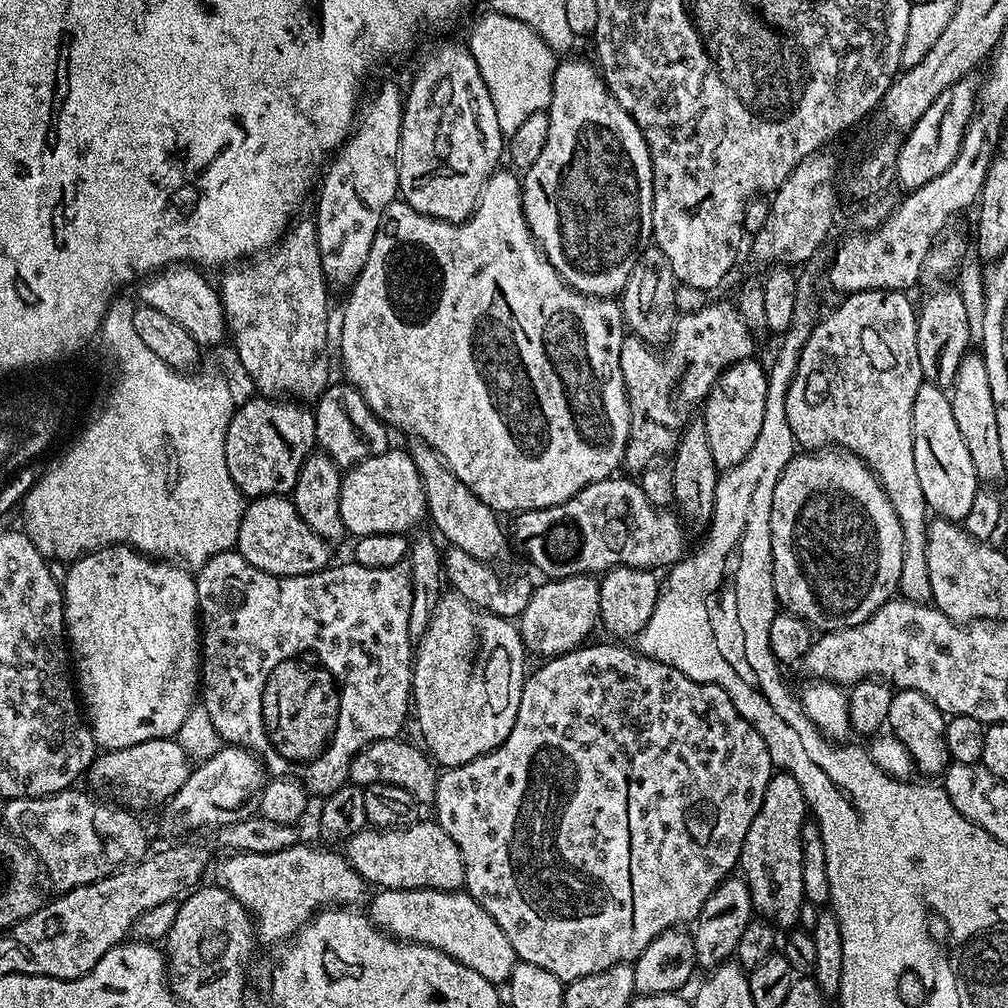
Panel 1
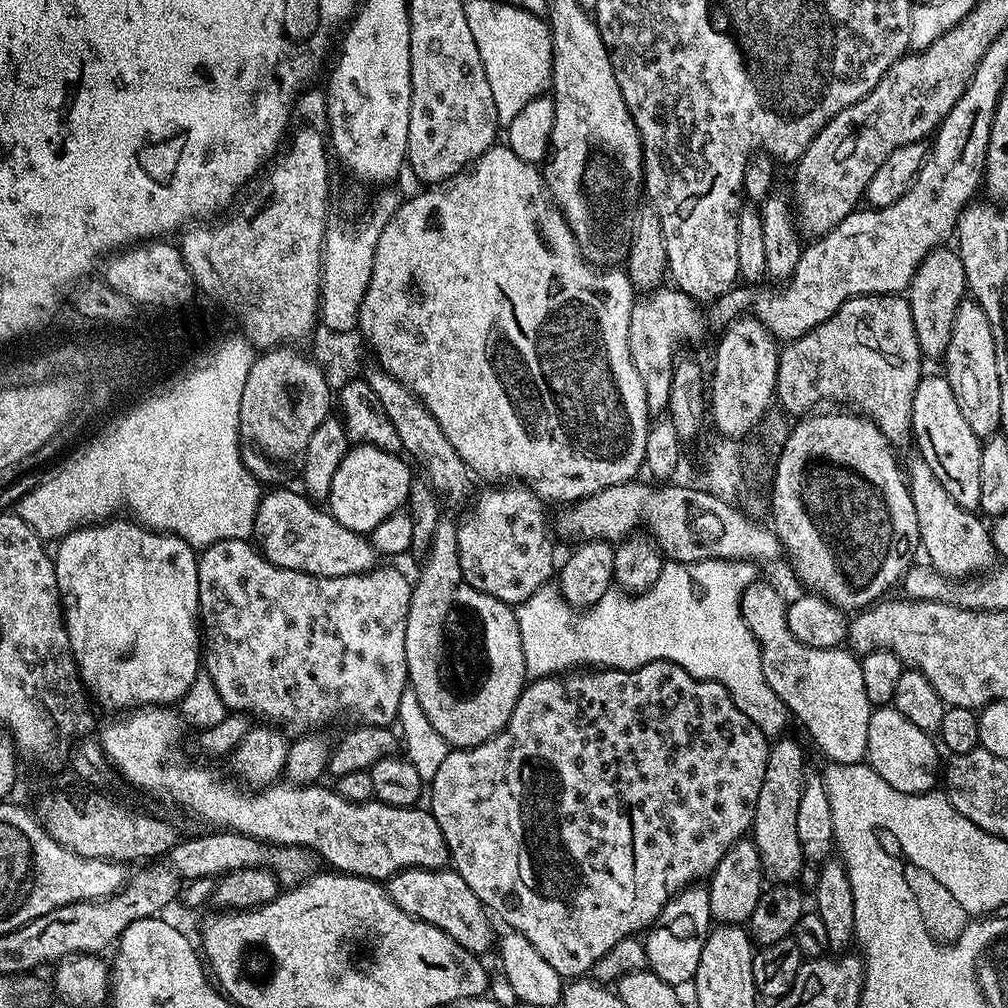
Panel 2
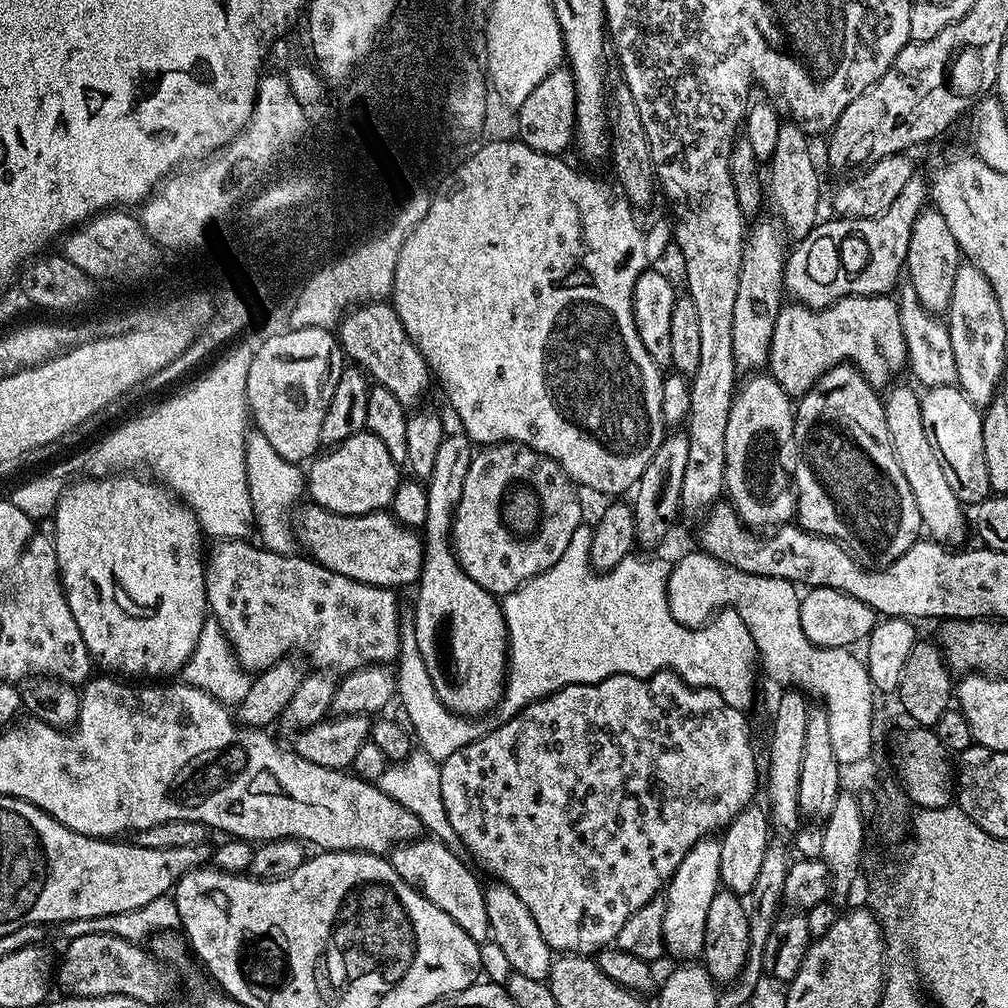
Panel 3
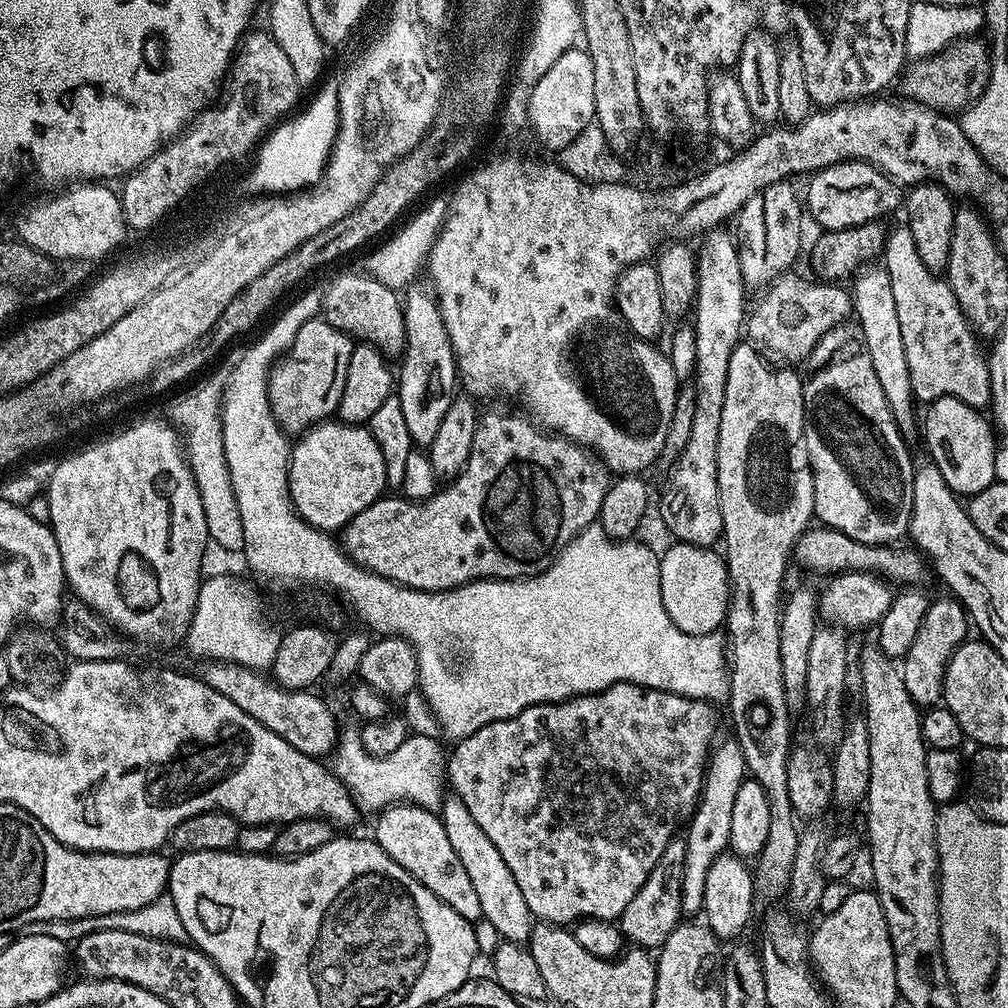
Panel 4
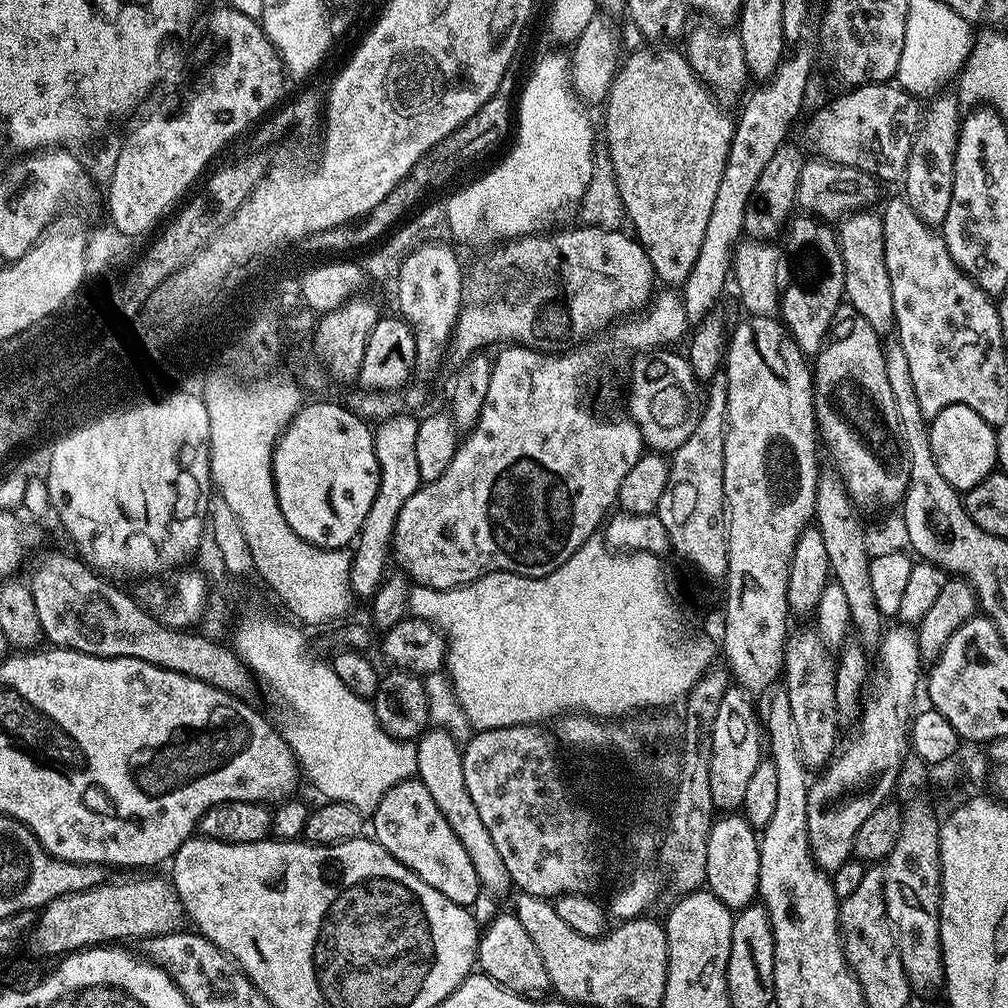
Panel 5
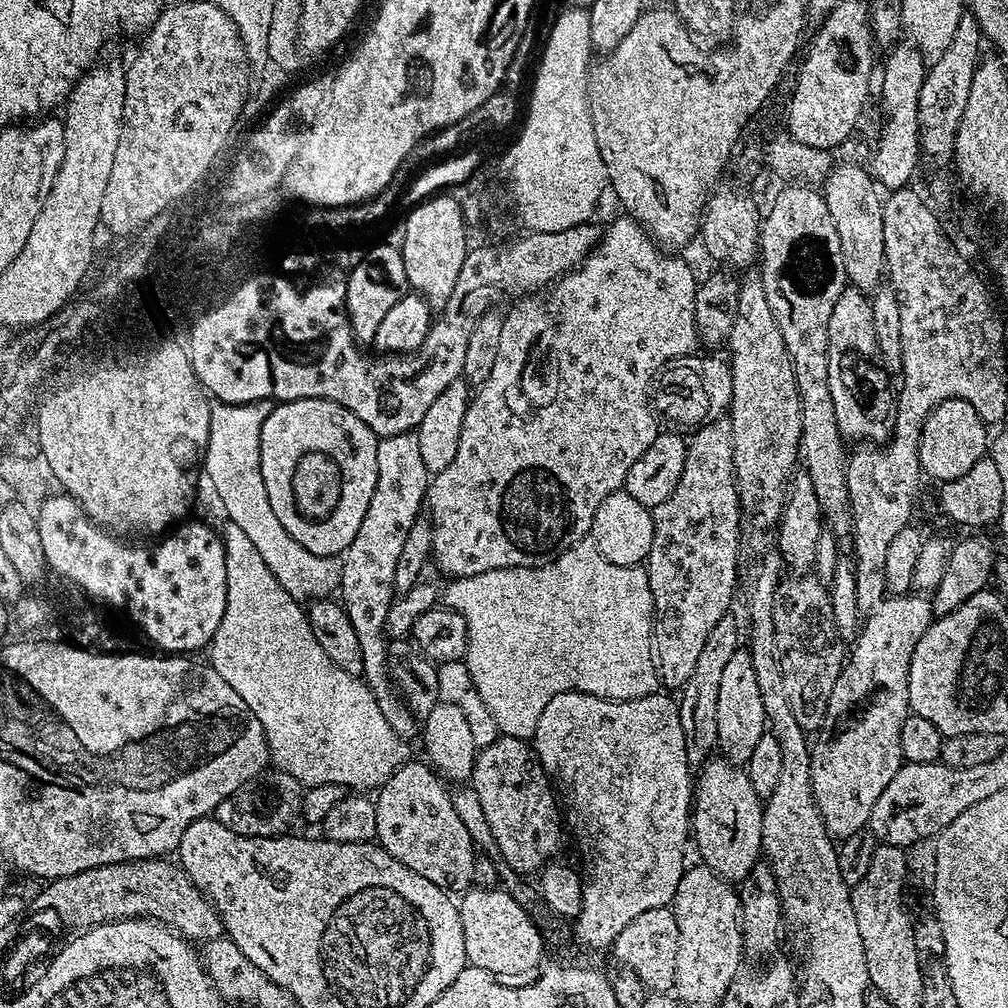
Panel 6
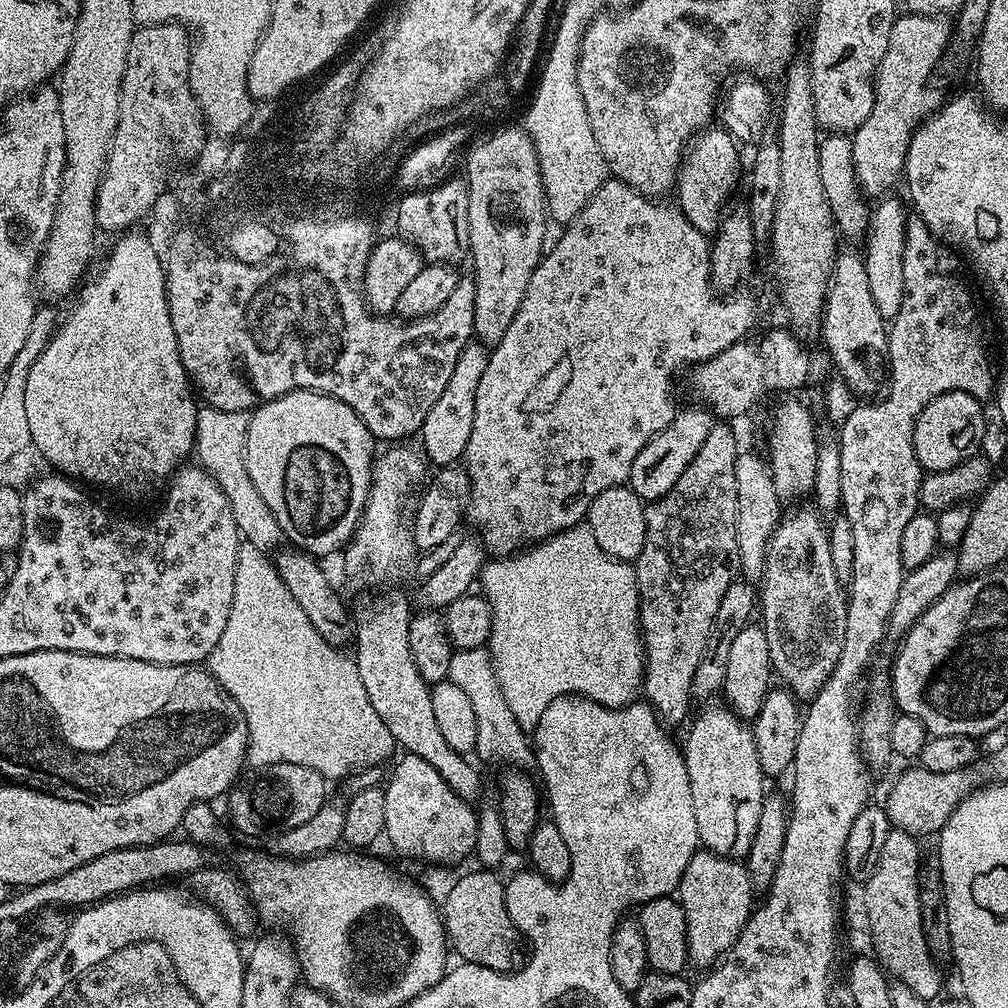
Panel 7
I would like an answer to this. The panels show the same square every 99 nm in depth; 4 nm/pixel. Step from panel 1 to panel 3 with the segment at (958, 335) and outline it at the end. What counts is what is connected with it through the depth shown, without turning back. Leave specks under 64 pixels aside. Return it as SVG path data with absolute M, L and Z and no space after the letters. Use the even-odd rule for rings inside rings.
M925 207L918 214L914 230L910 234L906 278L914 286L914 294L918 294L918 302L922 302L928 312L947 313L950 293L954 291L954 274L961 263L962 253L958 242L954 242L954 234L950 234L950 226L946 226L946 218L942 218L935 207Z

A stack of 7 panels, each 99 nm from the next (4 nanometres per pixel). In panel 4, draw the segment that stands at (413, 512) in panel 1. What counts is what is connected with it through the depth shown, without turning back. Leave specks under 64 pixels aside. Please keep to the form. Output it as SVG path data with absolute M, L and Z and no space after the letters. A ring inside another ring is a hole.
M321 422L291 445L288 489L292 505L310 526L329 534L339 533L349 520L385 495L388 479L382 450L367 427L343 422Z

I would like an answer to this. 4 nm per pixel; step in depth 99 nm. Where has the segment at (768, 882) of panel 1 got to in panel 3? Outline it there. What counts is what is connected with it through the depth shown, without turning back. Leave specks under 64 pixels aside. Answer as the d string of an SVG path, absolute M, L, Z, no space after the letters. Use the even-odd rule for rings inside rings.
M784 690L772 712L772 733L768 736L768 804L766 811L771 827L780 832L795 833L801 827L798 806L798 778L802 770L802 754L806 743L806 718L809 699L799 690Z

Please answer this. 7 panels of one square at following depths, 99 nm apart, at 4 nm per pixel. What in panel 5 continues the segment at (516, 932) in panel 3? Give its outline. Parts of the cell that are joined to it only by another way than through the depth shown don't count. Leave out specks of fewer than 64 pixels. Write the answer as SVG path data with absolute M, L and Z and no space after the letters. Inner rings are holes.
M432 726L415 741L415 746L418 754L416 776L426 786L426 790L430 790L430 798L438 802L438 810L442 810L454 834L458 834L462 846L466 846L466 854L470 854L470 862L474 862L474 870L478 874L482 888L495 894L501 894L507 888L511 889L512 879L494 842L490 842L490 830L482 826L482 818L478 815L478 809L474 807L474 802L470 802L470 790L466 790L466 777L462 775L464 753L461 745L449 732Z

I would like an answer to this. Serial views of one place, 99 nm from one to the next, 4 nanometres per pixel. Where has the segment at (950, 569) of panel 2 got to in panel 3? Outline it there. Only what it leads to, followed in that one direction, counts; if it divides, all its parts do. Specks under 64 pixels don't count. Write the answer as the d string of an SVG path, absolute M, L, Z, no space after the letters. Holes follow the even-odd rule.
M911 383L910 385L895 384L887 389L888 396L886 394L883 397L886 430L894 446L894 458L898 458L898 467L902 470L906 483L910 485L910 494L914 494L914 506L918 506L923 531L938 544L963 545L960 543L967 538L968 532L970 536L966 508L954 494L942 466L938 466L938 454L934 454L934 446L930 446L930 438L926 438L926 430L922 426L920 396Z

